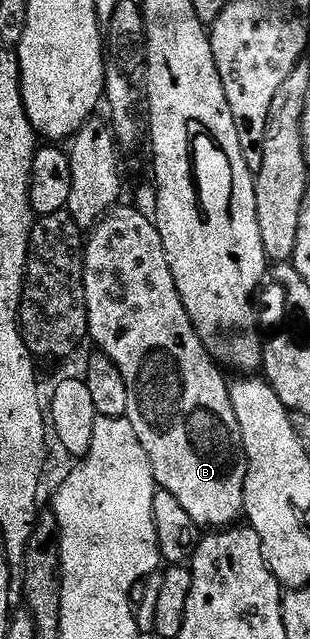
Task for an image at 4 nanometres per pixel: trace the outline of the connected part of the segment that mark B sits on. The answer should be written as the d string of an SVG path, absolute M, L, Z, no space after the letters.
M117 207L112 210L88 234L89 242L85 245L85 258L79 261L79 289L83 294L83 308L85 310L85 324L87 326L88 340L93 340L97 344L96 348L104 353L118 369L118 375L122 377L122 385L126 388L126 411L124 420L128 421L129 426L135 431L139 443L149 460L149 466L153 472L153 480L164 492L170 493L191 518L194 525L198 527L208 527L210 530L217 531L222 527L229 527L234 524L236 517L240 518L243 513L245 503L245 487L243 484L243 473L239 468L239 461L233 458L235 453L235 433L231 428L231 410L229 407L229 388L227 381L221 378L222 370L218 362L210 357L201 342L201 337L193 330L193 325L189 322L181 297L178 295L175 281L169 271L167 255L161 246L161 236L156 224L150 218L137 212L136 208L121 209Z

